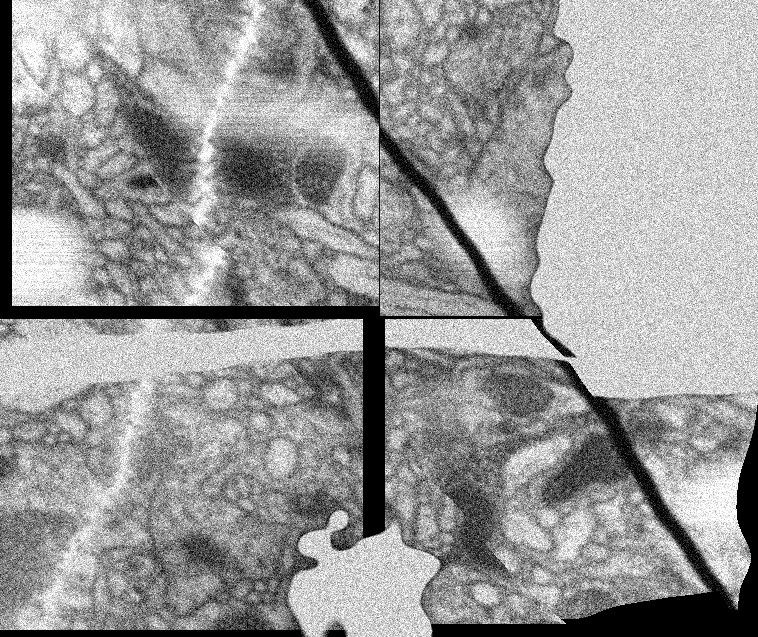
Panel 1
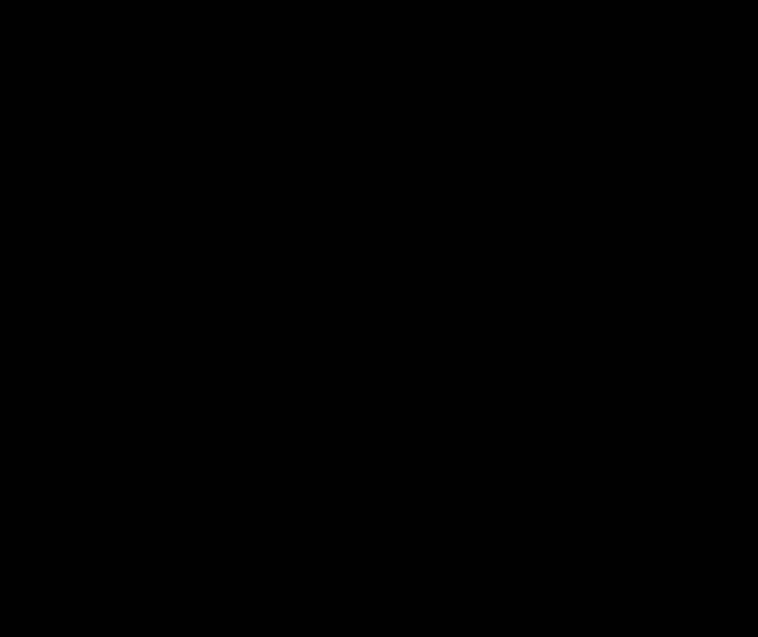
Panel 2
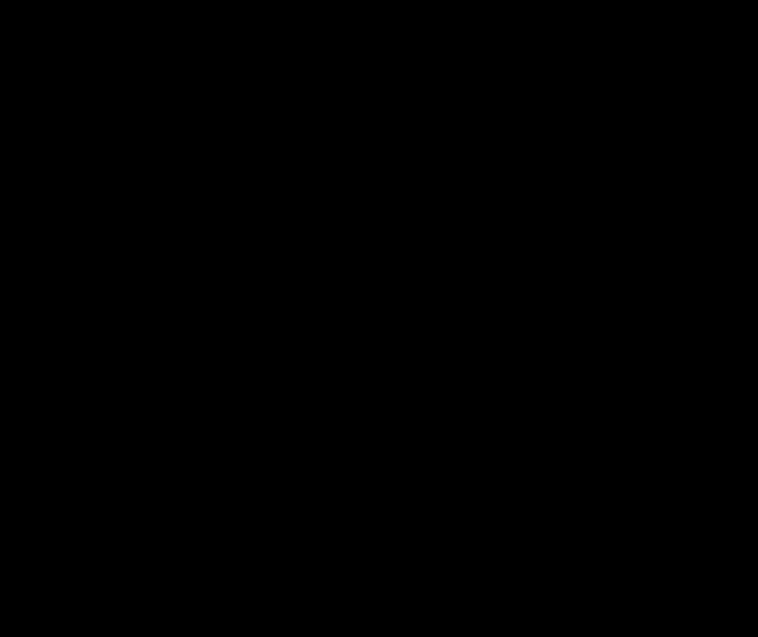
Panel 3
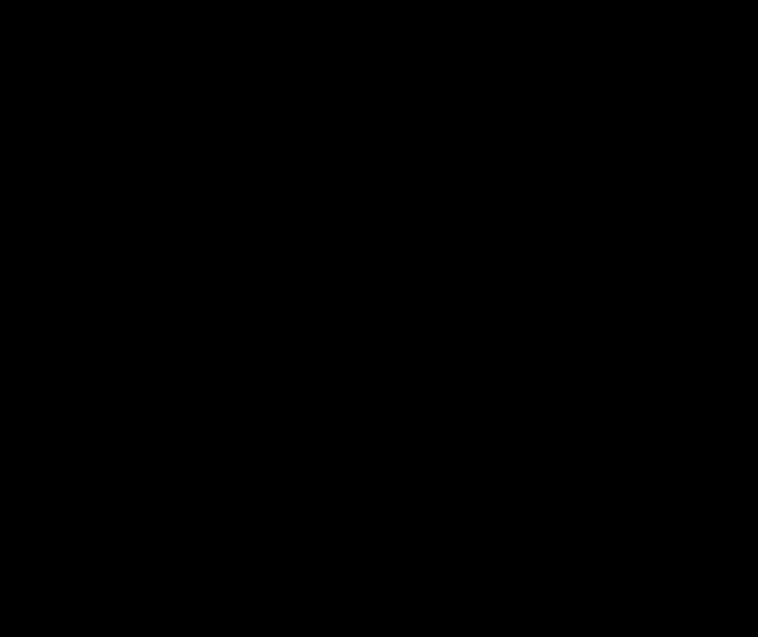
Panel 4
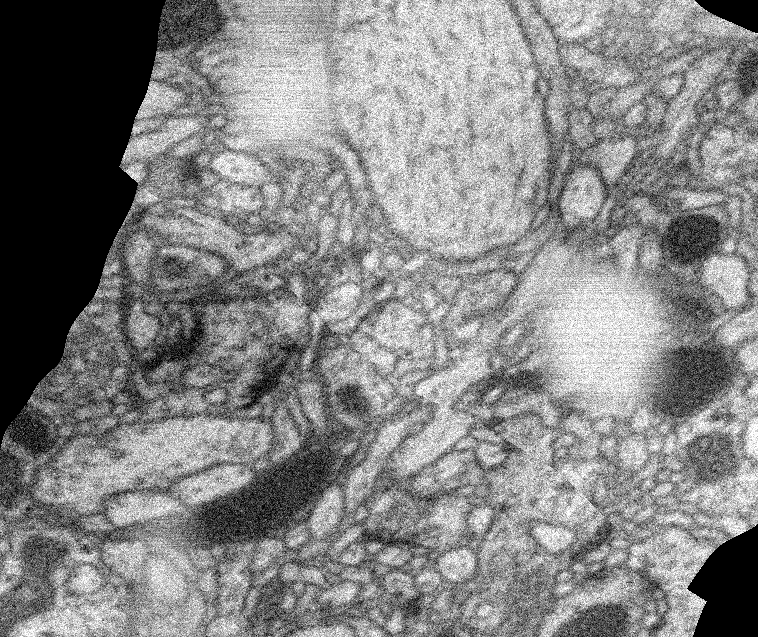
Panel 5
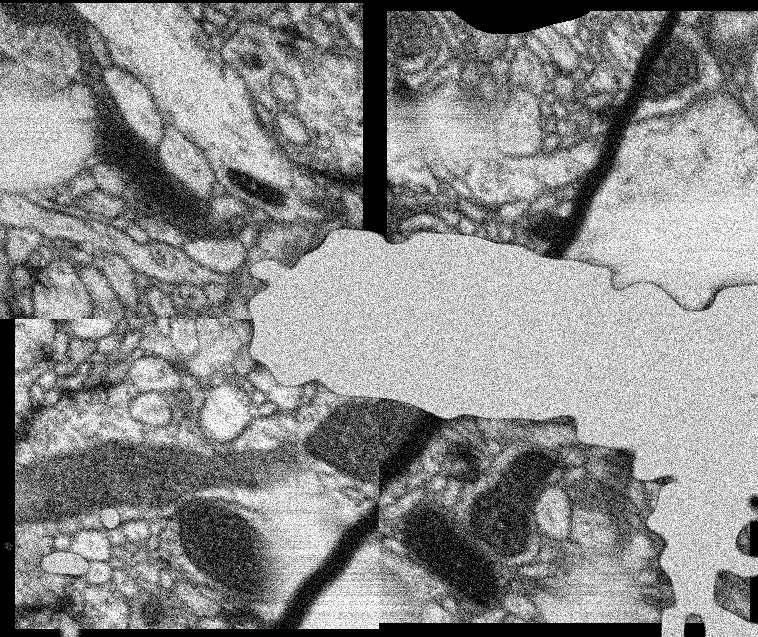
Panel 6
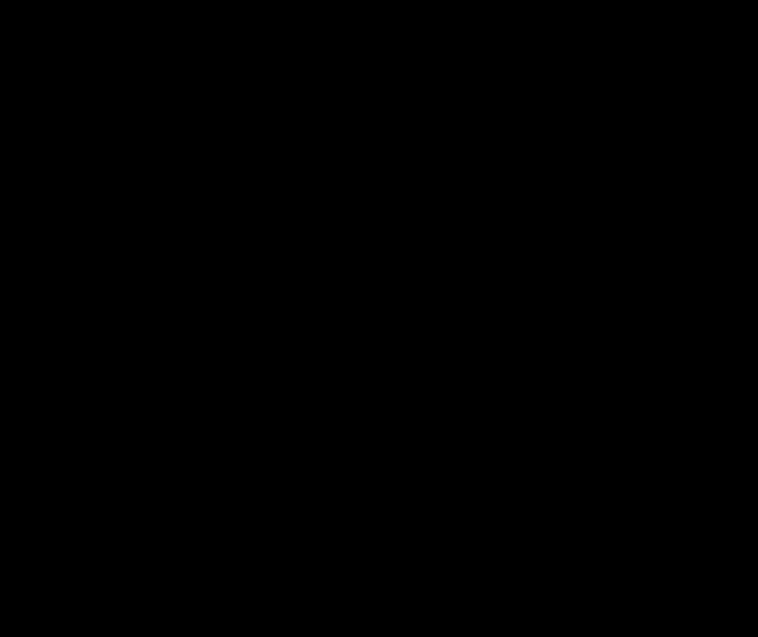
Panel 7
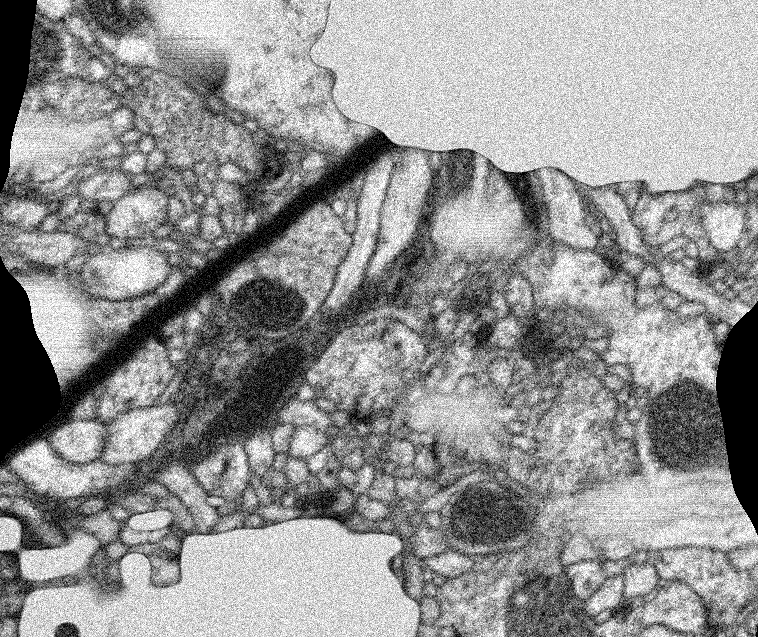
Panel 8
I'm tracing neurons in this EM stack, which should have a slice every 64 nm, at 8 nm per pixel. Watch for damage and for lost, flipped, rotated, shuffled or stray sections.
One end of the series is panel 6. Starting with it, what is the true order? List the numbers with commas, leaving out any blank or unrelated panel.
6, 5, 1, 8

